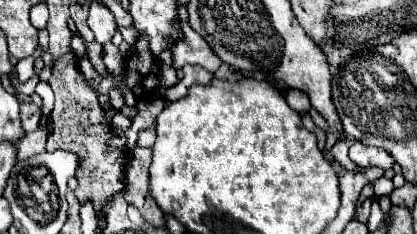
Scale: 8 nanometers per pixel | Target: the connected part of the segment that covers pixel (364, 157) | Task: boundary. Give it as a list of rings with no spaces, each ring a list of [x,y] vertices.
[[[356,141],[350,147],[350,159],[360,167],[382,167],[382,169],[394,167],[394,159],[390,157],[390,153],[386,153],[384,149],[378,149],[378,147],[362,145],[360,141]]]

